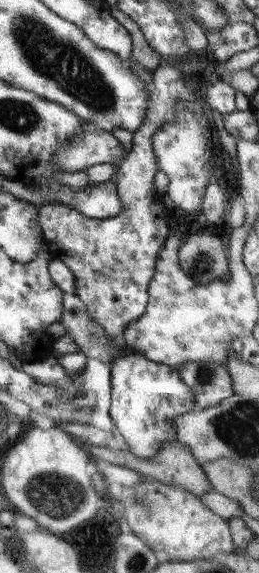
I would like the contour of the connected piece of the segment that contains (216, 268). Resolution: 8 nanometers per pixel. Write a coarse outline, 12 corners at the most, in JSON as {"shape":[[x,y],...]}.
{"shape":[[202,228],[178,249],[196,284],[229,276],[224,245]]}

